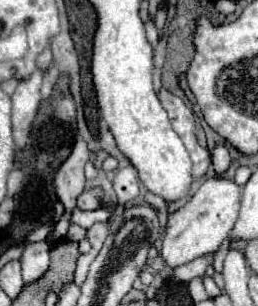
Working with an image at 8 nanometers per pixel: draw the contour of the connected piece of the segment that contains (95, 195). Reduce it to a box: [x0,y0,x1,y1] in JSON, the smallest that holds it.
[77,188,101,210]

